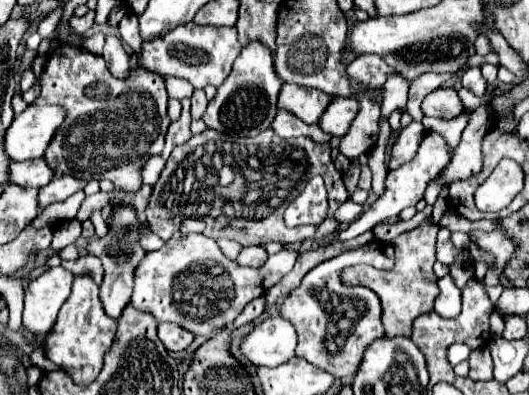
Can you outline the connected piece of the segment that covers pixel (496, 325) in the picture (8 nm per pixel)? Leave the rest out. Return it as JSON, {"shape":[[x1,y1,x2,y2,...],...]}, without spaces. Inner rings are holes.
{"shape":[[494,310,489,319,490,322,490,332,493,337,501,337,505,323,502,315,498,311]]}

